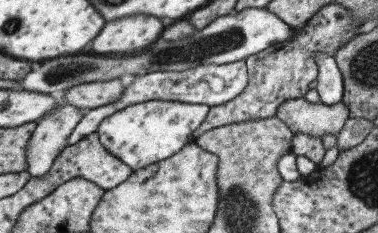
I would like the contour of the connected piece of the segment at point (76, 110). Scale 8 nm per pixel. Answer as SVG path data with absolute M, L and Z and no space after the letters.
M65 101L36 124L26 147L27 173L31 177L41 179L51 171L55 158L66 146L71 131L83 117L80 111L81 108Z

